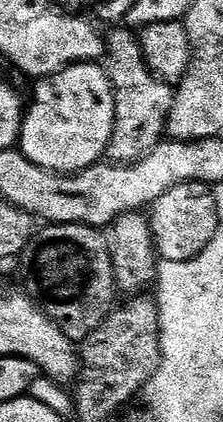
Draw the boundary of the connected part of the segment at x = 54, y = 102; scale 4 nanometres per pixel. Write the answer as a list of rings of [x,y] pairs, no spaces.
[[[73,63],[71,67],[66,67],[62,71],[57,71],[54,75],[49,75],[46,79],[37,80],[34,86],[34,104],[29,104],[28,110],[25,112],[25,126],[28,128],[22,133],[20,142],[20,150],[23,155],[28,157],[28,161],[32,161],[36,165],[40,165],[49,171],[59,173],[77,173],[88,169],[93,163],[99,162],[110,150],[110,138],[114,132],[114,118],[116,117],[116,105],[114,104],[114,90],[110,84],[110,79],[106,75],[105,66],[98,63]]]

